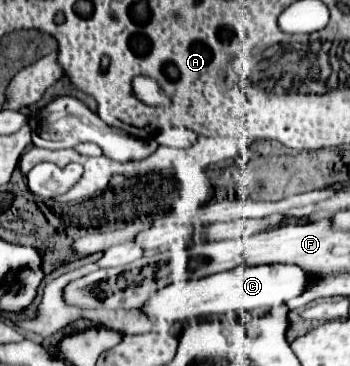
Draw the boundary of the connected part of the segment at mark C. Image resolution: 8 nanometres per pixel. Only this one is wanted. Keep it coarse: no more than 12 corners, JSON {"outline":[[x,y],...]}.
{"outline":[[295,264],[237,266],[171,284],[143,312],[169,322],[265,314],[315,274]]}

